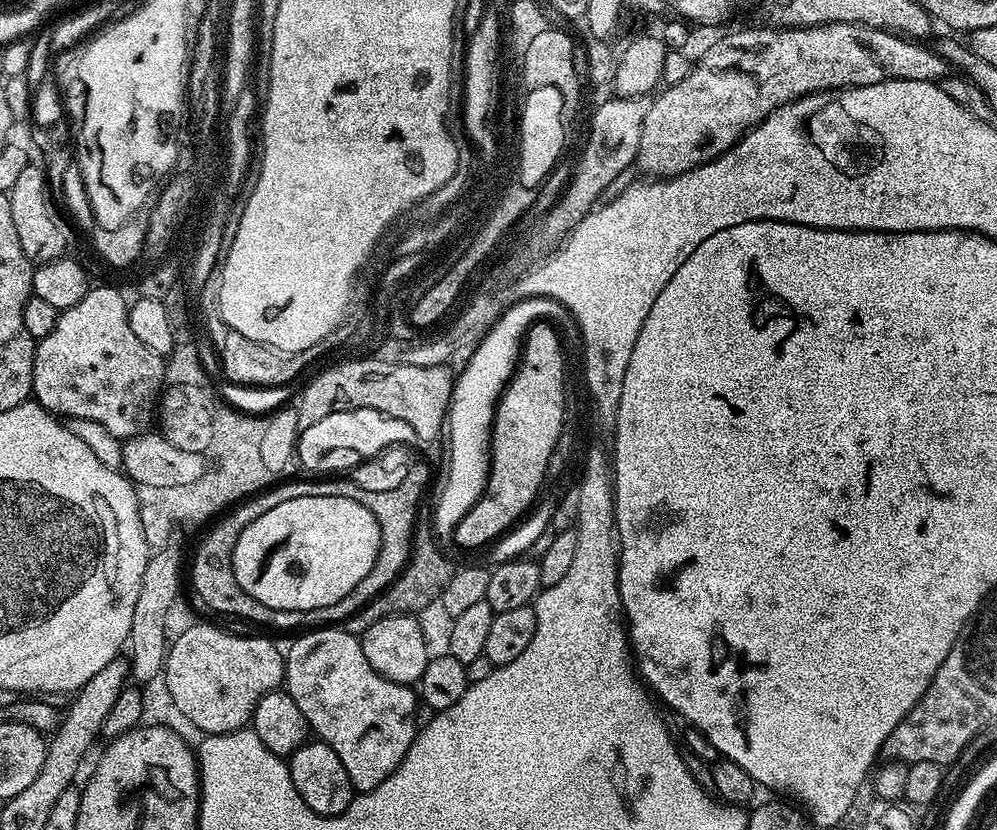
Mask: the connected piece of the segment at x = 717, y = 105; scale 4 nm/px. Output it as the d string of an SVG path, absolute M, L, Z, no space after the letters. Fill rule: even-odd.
M823 24L809 28L744 28L724 36L704 57L693 63L682 82L667 85L649 103L642 122L642 138L635 167L652 178L681 176L698 165L721 156L750 128L755 128L774 110L791 100L801 100L813 92L851 88L857 84L877 84L883 80L930 80L939 82L949 75L950 65L939 51L923 48L912 38L883 32L865 24Z

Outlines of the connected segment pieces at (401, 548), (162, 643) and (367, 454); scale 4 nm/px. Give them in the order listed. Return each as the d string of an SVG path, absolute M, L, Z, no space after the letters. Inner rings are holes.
M416 464L396 485L384 486L380 490L362 489L356 485L351 478L344 480L328 480L323 484L323 479L308 478L312 480L292 480L289 484L277 483L275 486L269 486L263 491L257 492L245 499L239 501L244 508L244 516L257 516L266 514L266 510L274 510L274 506L278 506L278 502L286 502L290 498L302 498L303 496L337 496L338 498L350 498L351 500L360 500L362 506L366 506L366 510L370 510L370 514L374 516L380 531L380 545L378 546L378 556L374 558L374 566L370 566L370 574L366 574L366 578L362 578L362 582L358 582L358 586L354 586L354 590L350 590L350 594L346 594L346 598L342 598L338 602L334 602L334 606L322 606L314 610L306 610L303 616L296 616L298 610L282 610L284 616L280 616L280 630L290 630L290 628L300 628L296 630L315 630L325 626L336 626L347 620L350 614L354 614L362 606L366 606L372 601L378 593L386 590L400 576L400 572L408 565L408 557L412 555L412 533L416 530L416 521L420 508L420 499L424 496L424 487L426 489L430 484L430 476L428 480L428 468L424 464Z
M174 548L153 553L147 562L146 572L142 576L142 586L139 588L138 599L134 606L134 617L131 623L128 654L129 671L137 683L154 682L144 688L141 723L146 726L162 725L179 729L186 722L182 710L170 698L167 689L158 681L163 675L164 662L167 656L168 641L165 636L165 615L172 601L181 595L180 590L180 558Z
M369 407L348 408L346 411L336 411L314 422L313 426L301 429L296 443L296 460L312 474L324 474L326 470L336 470L345 466L342 455L358 454L360 458L372 458L378 452L396 444L417 443L414 428L401 420L390 419L380 411Z

